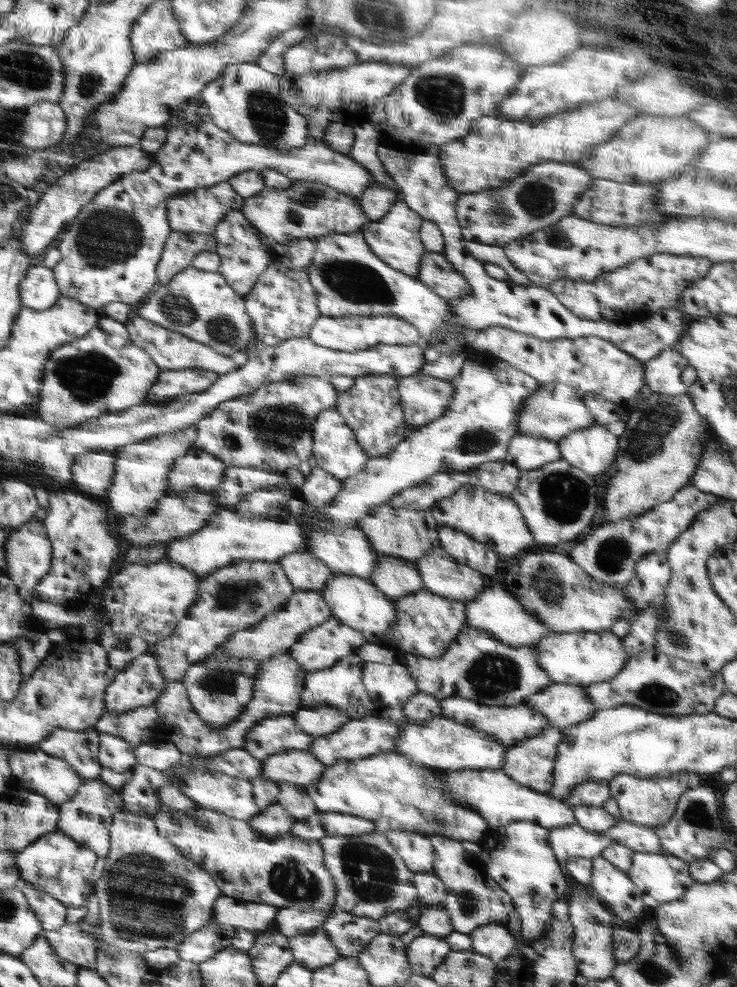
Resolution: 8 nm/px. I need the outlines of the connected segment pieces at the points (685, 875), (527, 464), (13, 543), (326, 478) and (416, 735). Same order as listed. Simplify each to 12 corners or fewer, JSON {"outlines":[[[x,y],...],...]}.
{"outlines":[[[635,851],[627,874],[654,910],[695,884],[689,862]],[[520,434],[504,461],[530,471],[561,459],[558,442]],[[41,520],[8,536],[7,576],[28,598],[53,549]],[[317,467],[299,495],[313,507],[330,506],[342,481]],[[436,717],[392,751],[429,768],[500,769],[508,746]]]}

